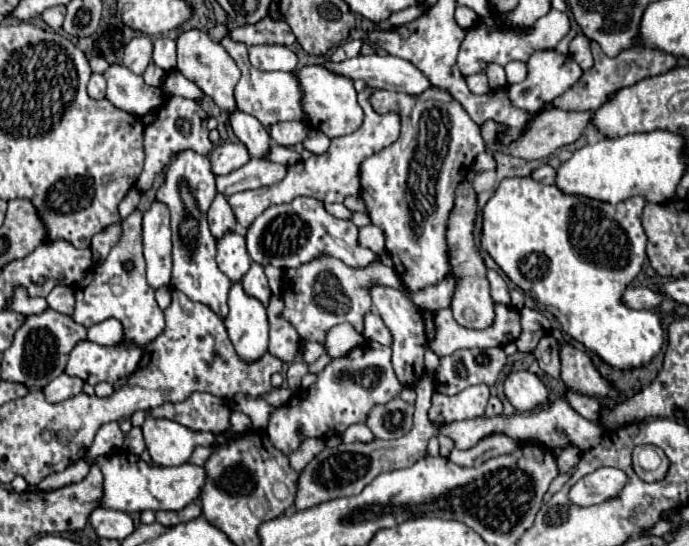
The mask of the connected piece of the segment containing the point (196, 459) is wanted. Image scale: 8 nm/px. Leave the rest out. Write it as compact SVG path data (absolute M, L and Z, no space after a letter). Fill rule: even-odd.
M197 447L195 451L193 451L193 455L189 457L189 463L193 463L193 465L203 465L207 459L209 459L209 455L211 455L211 447Z

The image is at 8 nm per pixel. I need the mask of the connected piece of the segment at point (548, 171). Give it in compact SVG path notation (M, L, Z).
M541 165L541 167L533 169L529 177L531 177L531 179L535 179L535 181L539 181L539 183L553 185L553 183L555 183L555 169L553 169L553 167L549 167L549 165Z

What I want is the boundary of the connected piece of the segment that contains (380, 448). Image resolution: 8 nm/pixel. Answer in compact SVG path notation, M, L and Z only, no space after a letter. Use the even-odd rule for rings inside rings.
M425 373L417 383L415 383L415 413L413 413L413 427L409 435L403 435L401 439L393 441L371 441L371 443L351 443L345 445L341 443L337 449L335 447L325 447L315 459L307 463L307 467L299 473L297 479L297 495L295 495L295 509L309 509L315 507L317 503L337 499L337 497L349 497L357 495L363 491L365 485L369 485L381 471L389 469L401 469L401 467L411 467L415 461L423 459L427 455L427 441L439 433L439 427L435 427L429 417L427 409L431 405L431 395L433 395L433 377Z

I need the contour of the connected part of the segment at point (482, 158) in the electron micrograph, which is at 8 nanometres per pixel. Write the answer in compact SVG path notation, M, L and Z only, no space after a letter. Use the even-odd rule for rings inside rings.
M483 151L481 155L477 155L477 159L475 159L475 163L473 163L471 169L473 169L475 173L487 171L487 169L495 169L495 159L493 159L493 155L491 155L489 151Z

